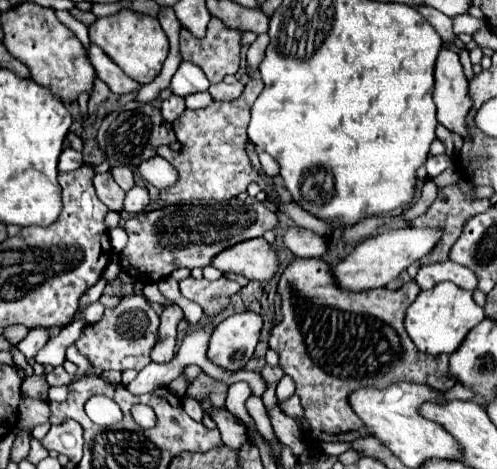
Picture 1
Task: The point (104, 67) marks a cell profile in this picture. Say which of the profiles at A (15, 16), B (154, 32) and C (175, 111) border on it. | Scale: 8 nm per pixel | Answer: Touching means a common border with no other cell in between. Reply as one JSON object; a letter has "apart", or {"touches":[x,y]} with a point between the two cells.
{"A":{"touches":[91,64]},"B":{"touches":[116,64]},"C":"apart"}

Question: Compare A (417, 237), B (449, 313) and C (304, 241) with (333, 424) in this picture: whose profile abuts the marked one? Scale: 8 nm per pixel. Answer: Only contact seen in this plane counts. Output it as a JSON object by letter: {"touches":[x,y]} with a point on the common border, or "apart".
{"A":{"touches":[349,291]},"B":{"touches":[410,337]},"C":{"touches":[309,257]}}

